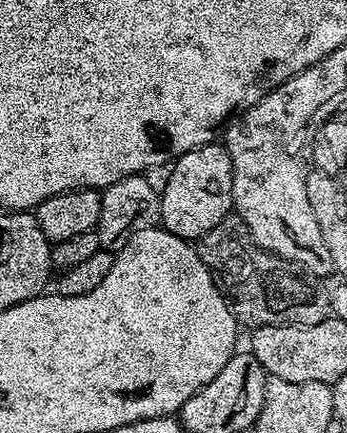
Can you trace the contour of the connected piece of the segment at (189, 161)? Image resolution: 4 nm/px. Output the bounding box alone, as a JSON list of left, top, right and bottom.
[160,143,234,239]

